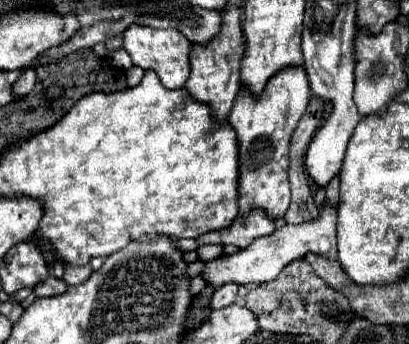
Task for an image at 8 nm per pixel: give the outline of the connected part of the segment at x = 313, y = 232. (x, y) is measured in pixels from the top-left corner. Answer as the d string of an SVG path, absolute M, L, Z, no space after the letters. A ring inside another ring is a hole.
M324 203L316 219L304 221L304 225L284 225L282 229L276 229L272 235L256 239L252 245L248 245L246 249L242 249L240 253L236 253L232 257L210 261L206 265L206 269L202 271L202 275L214 287L220 287L224 283L238 283L238 285L266 283L266 281L272 281L288 263L292 263L294 259L300 259L306 253L316 253L316 255L322 255L326 259L336 259L338 257L338 251L336 251L336 217L338 217L336 207ZM322 239L330 241L330 249L322 249L322 245L320 245Z

